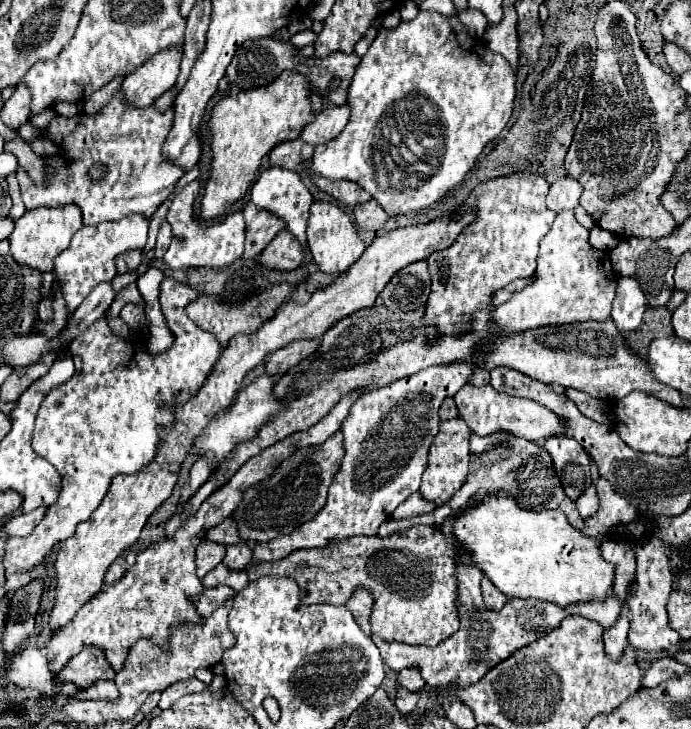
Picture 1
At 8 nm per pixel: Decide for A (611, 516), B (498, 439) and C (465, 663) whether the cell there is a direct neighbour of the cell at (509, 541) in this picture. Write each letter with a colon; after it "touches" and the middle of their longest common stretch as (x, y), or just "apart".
A: touches (590, 536)
B: touches (533, 510)
C: touches (556, 603)

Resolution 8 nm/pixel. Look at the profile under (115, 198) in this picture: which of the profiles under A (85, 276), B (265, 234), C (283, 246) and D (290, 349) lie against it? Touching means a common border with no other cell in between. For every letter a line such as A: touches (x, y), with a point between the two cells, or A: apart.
A: touches (118, 219)
B: apart
C: apart
D: apart

